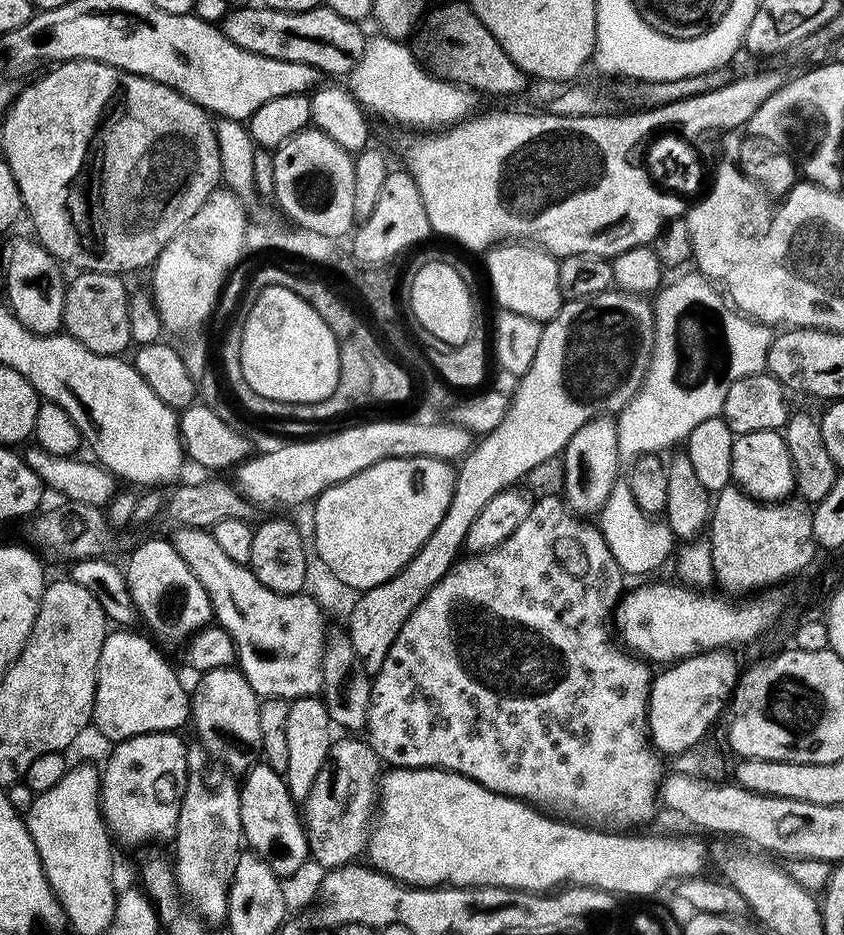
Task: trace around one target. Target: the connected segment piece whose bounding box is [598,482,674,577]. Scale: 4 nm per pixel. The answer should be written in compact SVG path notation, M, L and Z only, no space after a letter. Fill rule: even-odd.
M617 482L604 507L598 513L598 527L604 534L608 549L618 562L621 572L629 577L640 576L643 572L652 572L664 559L674 552L674 535L664 522L655 524L656 520L643 512L636 504L627 483Z

